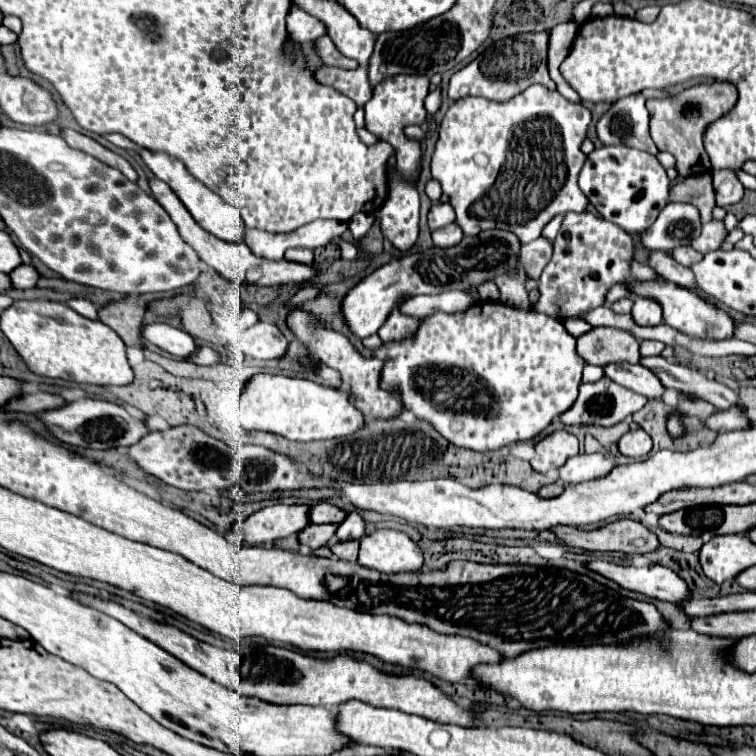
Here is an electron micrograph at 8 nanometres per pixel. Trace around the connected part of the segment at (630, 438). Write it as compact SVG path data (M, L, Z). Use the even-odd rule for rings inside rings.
M635 430L635 432L627 432L621 436L621 440L617 442L617 448L621 454L629 456L629 458L645 458L651 450L651 438L645 430Z

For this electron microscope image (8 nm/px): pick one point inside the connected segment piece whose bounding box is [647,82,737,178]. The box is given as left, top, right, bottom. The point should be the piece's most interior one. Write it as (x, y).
(676, 125)

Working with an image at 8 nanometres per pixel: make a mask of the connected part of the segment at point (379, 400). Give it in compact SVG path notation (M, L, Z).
M293 308L287 318L285 318L289 330L293 336L307 348L309 354L319 358L321 364L335 368L341 376L341 382L347 384L347 392L351 396L351 402L355 402L355 408L363 412L365 418L375 418L375 420L393 420L403 412L403 400L399 400L399 392L387 392L385 388L379 388L379 372L383 370L383 360L375 356L363 356L345 334L335 332L333 328L327 328L315 314L303 310L303 308Z

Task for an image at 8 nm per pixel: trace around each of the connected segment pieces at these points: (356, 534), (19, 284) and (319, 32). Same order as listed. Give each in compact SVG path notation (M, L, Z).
M357 510L347 514L347 518L339 524L335 532L337 540L359 540L363 534L365 534L365 520Z
M21 264L19 268L15 268L11 274L11 282L13 282L13 288L19 288L19 290L25 290L25 288L33 288L39 280L39 270L31 264Z
M291 4L291 10L287 14L287 32L295 42L313 42L321 36L327 36L323 22L303 12L297 4Z

